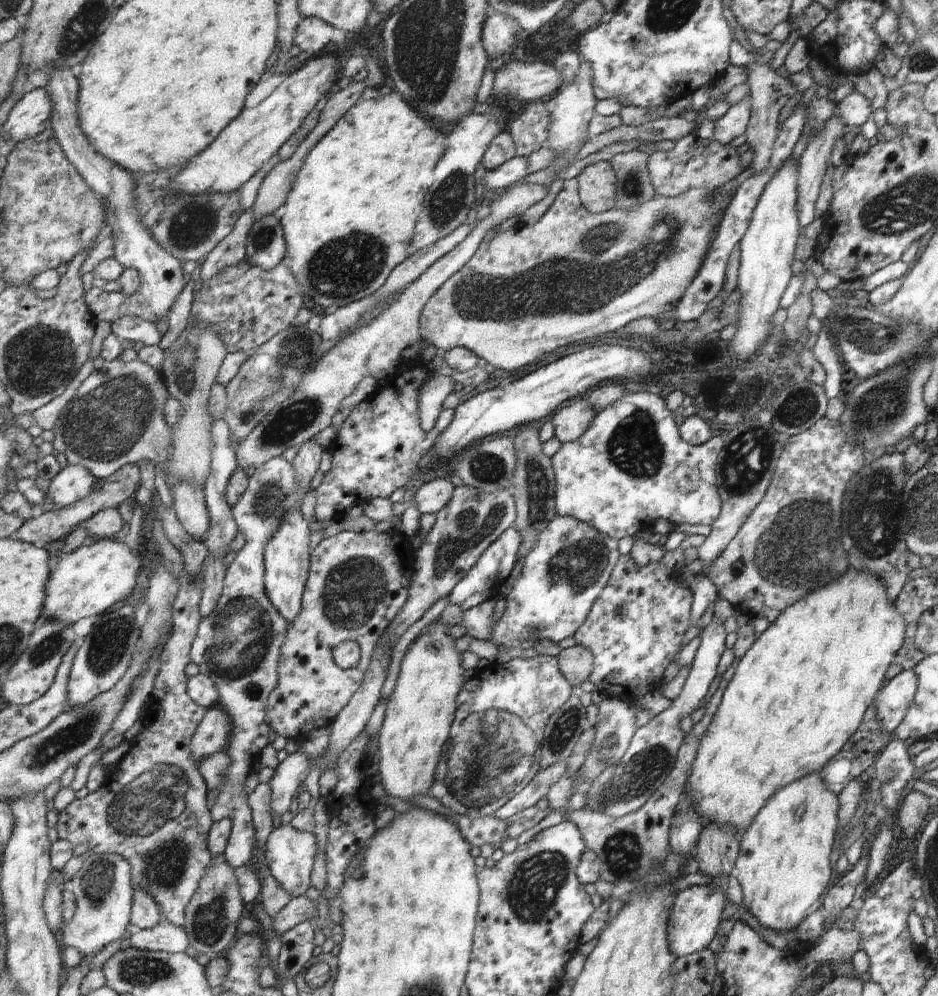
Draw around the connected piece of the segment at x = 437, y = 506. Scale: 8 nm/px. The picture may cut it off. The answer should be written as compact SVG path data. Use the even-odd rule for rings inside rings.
M435 480L435 482L429 482L429 484L423 484L415 498L413 498L413 504L415 508L421 512L421 516L425 514L439 514L441 510L445 510L453 496L455 496L455 486L449 482L449 480Z

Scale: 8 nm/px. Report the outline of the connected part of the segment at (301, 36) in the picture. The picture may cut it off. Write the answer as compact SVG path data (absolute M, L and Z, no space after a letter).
M303 18L295 44L301 48L301 52L307 52L309 56L321 56L323 48L333 42L335 26L327 24L321 18Z

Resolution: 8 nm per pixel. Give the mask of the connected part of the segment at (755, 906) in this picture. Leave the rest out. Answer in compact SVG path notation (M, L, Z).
M807 774L773 792L751 824L739 830L735 878L743 894L741 904L763 928L787 930L793 936L811 904L821 900L835 880L837 872L829 870L829 854L837 840L837 810L837 796L825 788L821 776Z

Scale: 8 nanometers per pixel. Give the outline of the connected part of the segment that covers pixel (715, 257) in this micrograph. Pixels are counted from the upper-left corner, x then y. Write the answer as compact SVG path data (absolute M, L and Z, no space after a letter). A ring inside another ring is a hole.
M797 104L797 110L781 124L781 130L777 134L777 140L775 140L775 146L773 146L773 152L771 152L771 160L769 160L769 168L765 172L761 172L759 176L749 176L745 182L741 182L741 186L737 186L737 192L733 194L729 206L725 208L723 212L723 220L719 222L719 228L717 228L717 236L713 238L711 246L709 246L709 252L705 254L705 260L697 272L697 276L693 278L693 282L689 284L689 288L685 290L685 294L681 296L677 308L671 312L671 318L675 322L689 322L689 320L697 320L705 310L707 310L707 302L711 302L719 290L721 290L721 282L723 282L723 274L725 274L725 266L727 266L727 258L731 254L731 250L737 248L737 244L741 242L743 234L747 232L747 226L749 226L749 218L753 214L753 208L757 206L757 200L763 192L763 188L769 184L769 178L773 176L773 172L785 162L789 160L791 156L791 150L793 150L793 144L797 142L801 130L803 130L803 106Z

